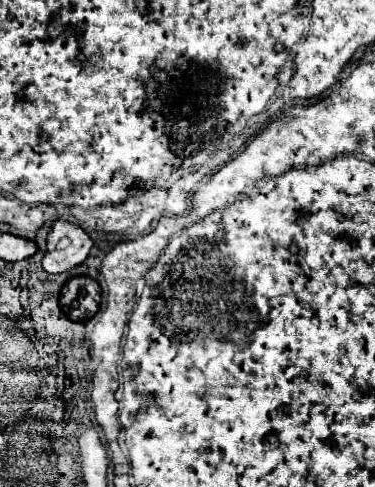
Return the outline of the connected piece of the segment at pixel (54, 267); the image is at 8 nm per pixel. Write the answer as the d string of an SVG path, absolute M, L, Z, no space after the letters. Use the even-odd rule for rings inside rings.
M57 220L47 238L47 254L43 258L43 268L51 274L67 272L83 264L91 252L89 234L67 220Z

